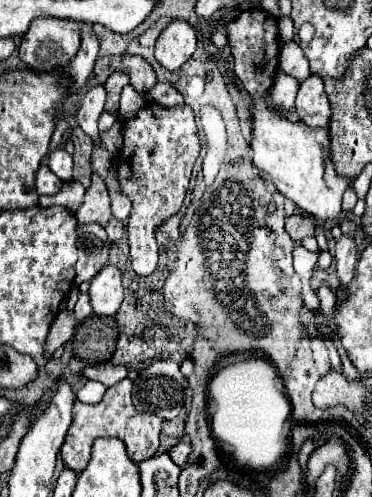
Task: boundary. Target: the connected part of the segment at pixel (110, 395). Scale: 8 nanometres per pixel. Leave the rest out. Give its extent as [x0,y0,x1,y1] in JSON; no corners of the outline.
[60,378,162,472]

